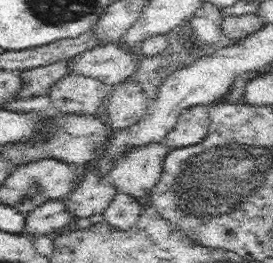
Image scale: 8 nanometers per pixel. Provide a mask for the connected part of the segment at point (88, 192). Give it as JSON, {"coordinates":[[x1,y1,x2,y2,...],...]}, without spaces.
{"coordinates":[[89,169,77,186,63,197,62,202,72,217,79,219,97,213,103,214,117,192,116,187,112,186,105,176]]}

